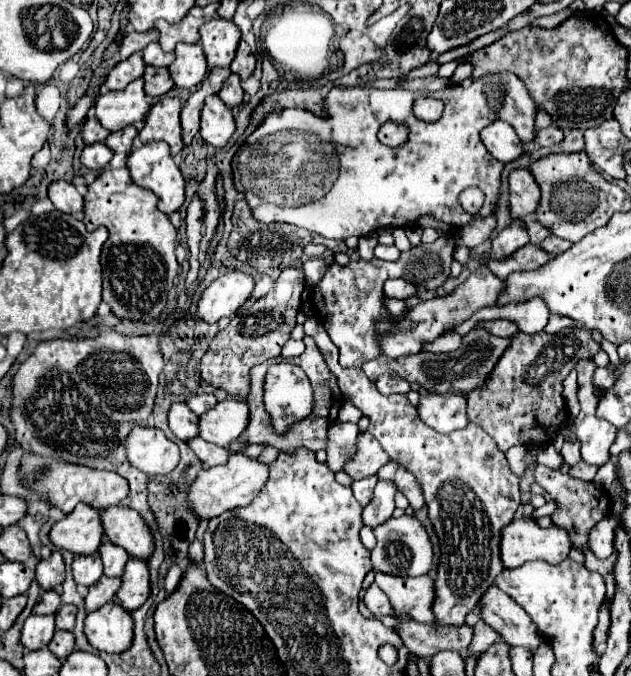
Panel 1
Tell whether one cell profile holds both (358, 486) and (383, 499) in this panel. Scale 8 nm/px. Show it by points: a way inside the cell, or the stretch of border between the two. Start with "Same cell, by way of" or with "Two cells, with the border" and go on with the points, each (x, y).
Two cells, with the border (363, 507), (366, 507), (371, 502), (375, 485), (378, 483), (378, 481)

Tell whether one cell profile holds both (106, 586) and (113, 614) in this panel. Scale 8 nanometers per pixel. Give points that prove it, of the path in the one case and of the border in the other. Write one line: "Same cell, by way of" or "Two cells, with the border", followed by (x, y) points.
Two cells, with the border (86, 614), (96, 611), (100, 606), (103, 606), (105, 603), (109, 603), (109, 601), (115, 599)

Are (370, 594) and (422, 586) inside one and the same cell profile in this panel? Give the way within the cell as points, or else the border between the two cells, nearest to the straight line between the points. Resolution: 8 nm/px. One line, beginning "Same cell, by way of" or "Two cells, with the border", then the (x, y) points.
Two cells, with the border (375, 582), (381, 588), (381, 591), (383, 591), (383, 593), (387, 595), (387, 597), (390, 599), (392, 610), (395, 610), (396, 617)

